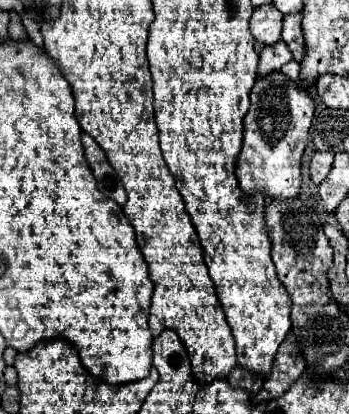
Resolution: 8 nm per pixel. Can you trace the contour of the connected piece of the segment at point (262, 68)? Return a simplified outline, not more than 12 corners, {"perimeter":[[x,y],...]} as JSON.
{"perimeter":[[282,39],[260,53],[258,75],[278,71],[292,53]]}

